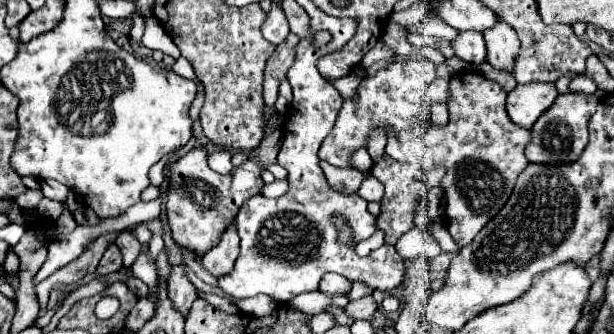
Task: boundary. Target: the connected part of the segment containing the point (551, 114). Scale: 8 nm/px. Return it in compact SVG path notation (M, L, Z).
M564 93L558 95L554 105L546 109L538 123L532 127L532 143L526 147L526 157L532 163L570 163L576 161L588 143L588 119L594 115L598 105L596 95L586 93Z

